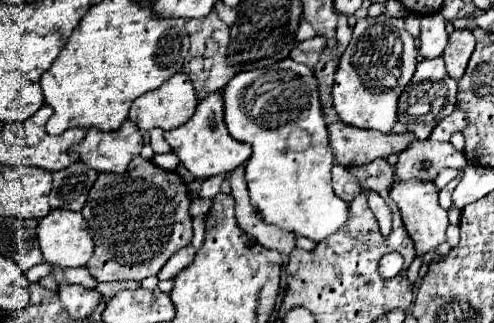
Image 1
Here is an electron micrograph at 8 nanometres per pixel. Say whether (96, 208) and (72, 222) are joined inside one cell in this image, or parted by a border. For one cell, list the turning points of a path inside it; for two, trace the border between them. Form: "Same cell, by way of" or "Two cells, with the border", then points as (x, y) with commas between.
Two cells, with the border (81, 212), (95, 242), (94, 253), (87, 266)

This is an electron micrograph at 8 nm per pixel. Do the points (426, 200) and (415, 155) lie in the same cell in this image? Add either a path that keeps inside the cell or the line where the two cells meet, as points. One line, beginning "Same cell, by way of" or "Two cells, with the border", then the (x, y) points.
Two cells, with the border (395, 178), (400, 180), (434, 180)

